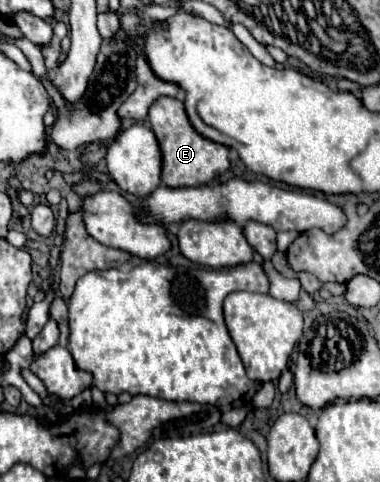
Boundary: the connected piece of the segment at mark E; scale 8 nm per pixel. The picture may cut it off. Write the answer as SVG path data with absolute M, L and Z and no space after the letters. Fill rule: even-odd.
M161 96L159 100L155 100L153 106L149 108L149 122L163 152L161 178L167 186L171 188L203 186L229 170L229 148L201 136L189 122L185 104L181 100L171 96Z

